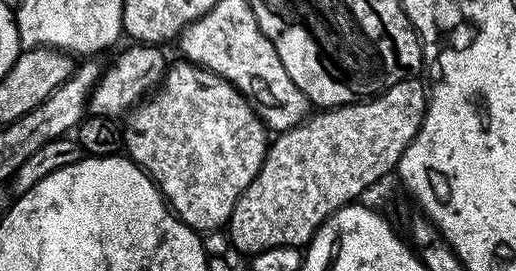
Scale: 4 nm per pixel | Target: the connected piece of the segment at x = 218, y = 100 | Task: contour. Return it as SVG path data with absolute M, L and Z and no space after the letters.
M179 61L167 68L164 78L160 80L154 93L140 100L131 111L128 112L123 120L124 129L124 151L127 158L133 159L139 167L147 173L156 183L161 195L164 196L169 208L174 212L176 218L181 219L186 226L191 227L197 233L205 233L204 231L216 231L225 226L230 217L230 213L234 209L234 205L238 201L238 197L246 189L246 185L250 185L250 181L254 181L254 177L258 173L258 169L262 169L262 161L268 152L270 142L270 132L264 126L260 116L256 114L255 106L250 100L240 92L230 81L226 81L221 75L215 75L213 71L208 71L204 67L198 66L196 63L187 61Z

